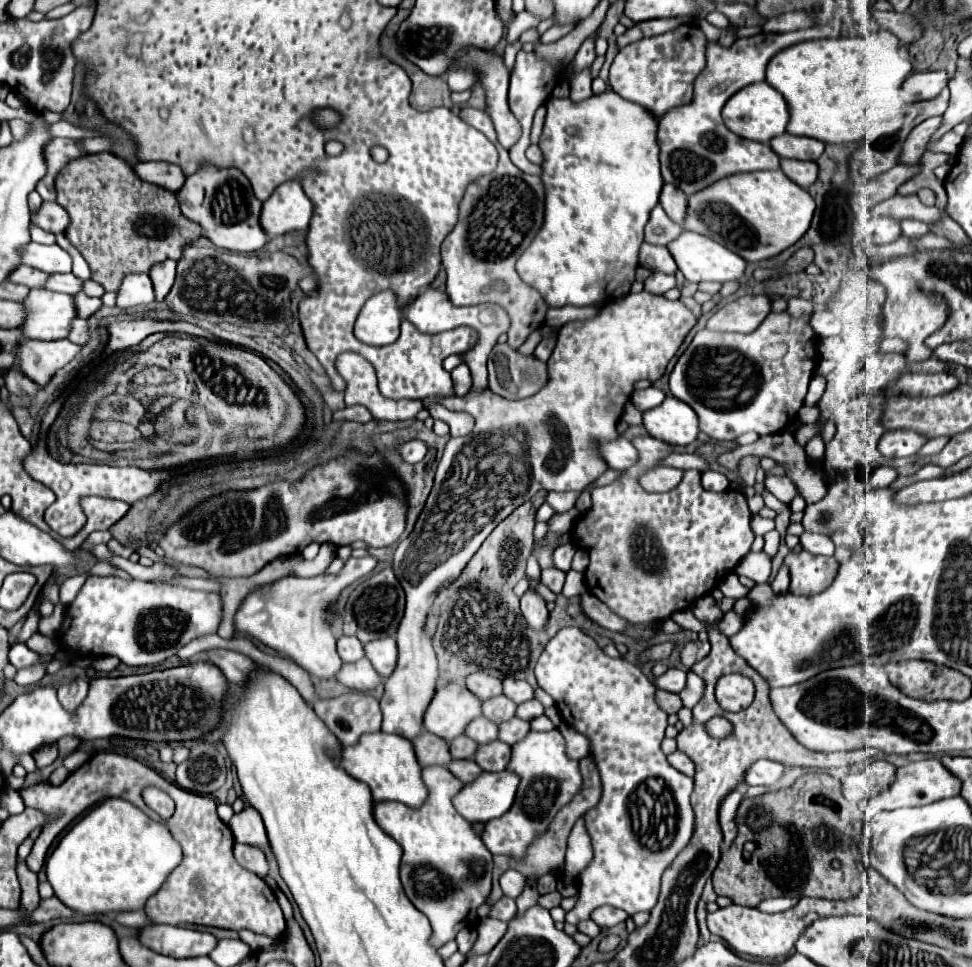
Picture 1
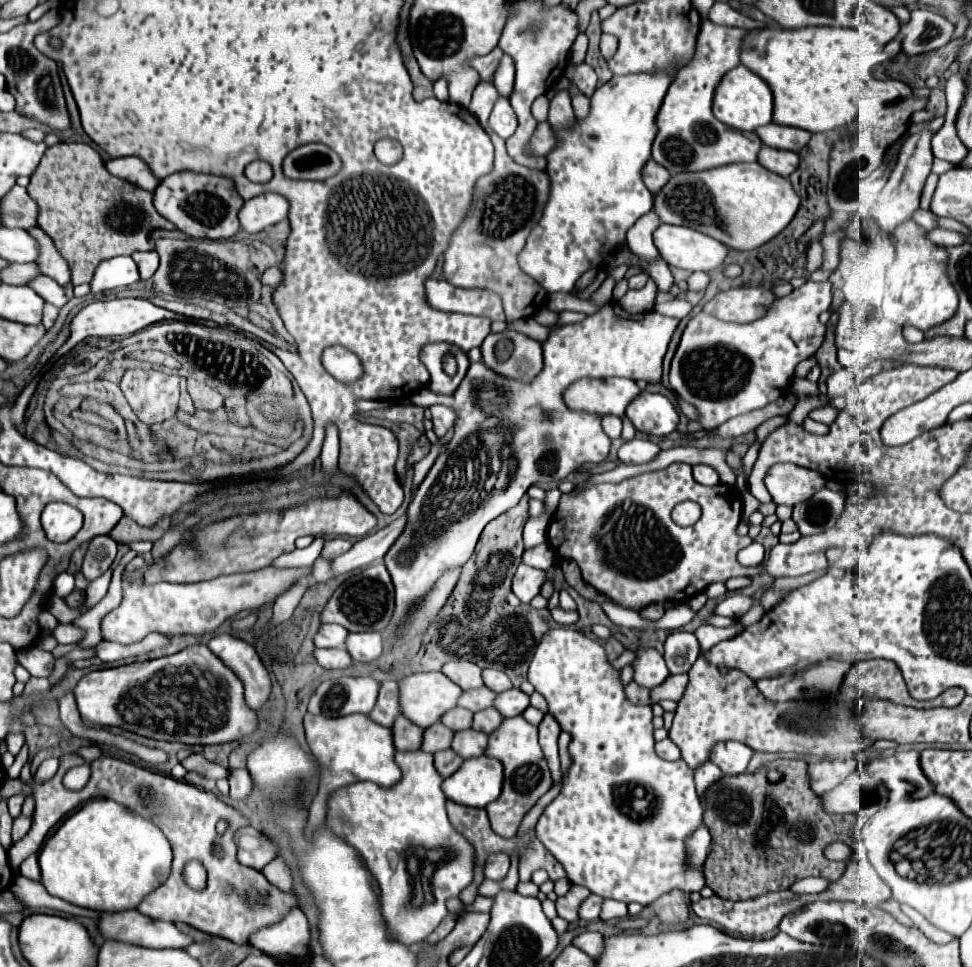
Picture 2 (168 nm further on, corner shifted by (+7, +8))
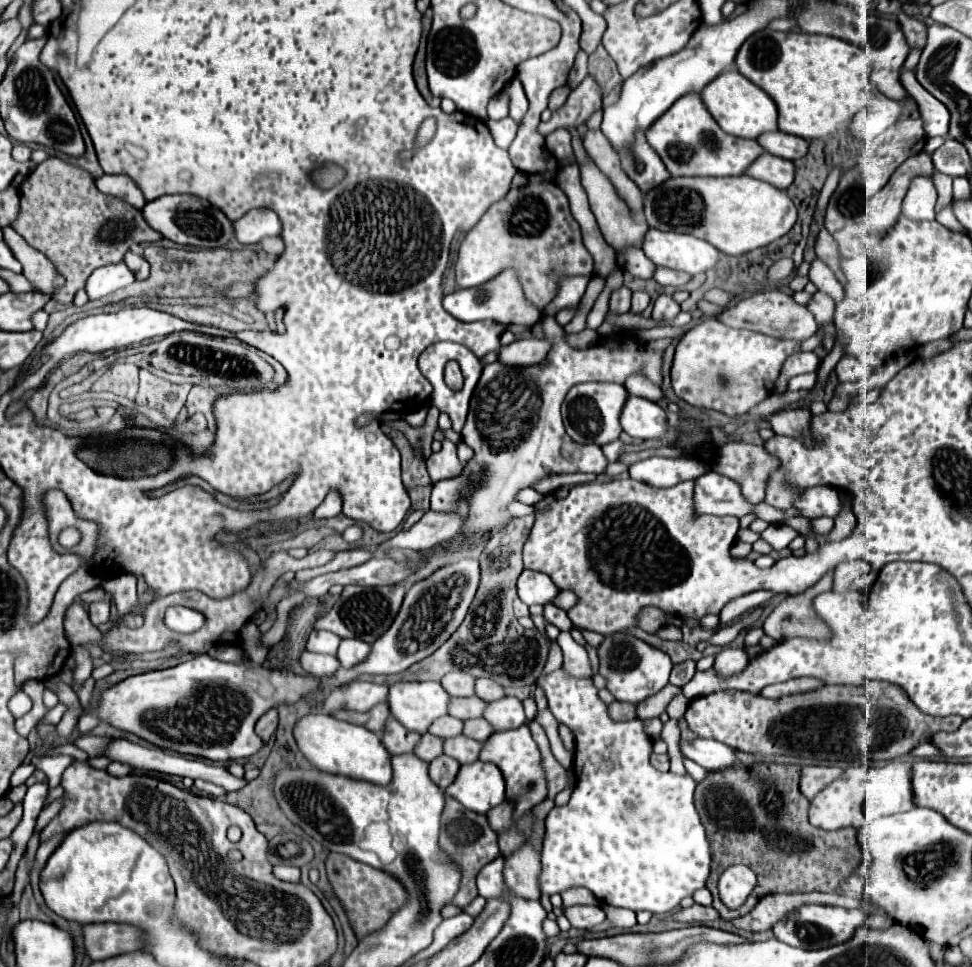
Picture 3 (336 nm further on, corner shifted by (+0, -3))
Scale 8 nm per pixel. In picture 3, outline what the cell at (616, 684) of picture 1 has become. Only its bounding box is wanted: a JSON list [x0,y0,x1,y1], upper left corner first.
[536,667,712,913]

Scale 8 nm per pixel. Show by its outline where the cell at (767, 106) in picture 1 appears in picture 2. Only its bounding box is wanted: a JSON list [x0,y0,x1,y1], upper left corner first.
[713,66,773,132]

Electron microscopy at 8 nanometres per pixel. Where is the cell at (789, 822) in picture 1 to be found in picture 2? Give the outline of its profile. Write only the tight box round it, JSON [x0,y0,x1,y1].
[703,760,855,900]

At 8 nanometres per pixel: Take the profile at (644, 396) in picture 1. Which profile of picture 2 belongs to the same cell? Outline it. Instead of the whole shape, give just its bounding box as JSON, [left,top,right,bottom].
[563,378,639,416]

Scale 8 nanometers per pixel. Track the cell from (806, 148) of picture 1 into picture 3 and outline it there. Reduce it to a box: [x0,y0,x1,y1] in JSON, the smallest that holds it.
[758,131,808,161]

